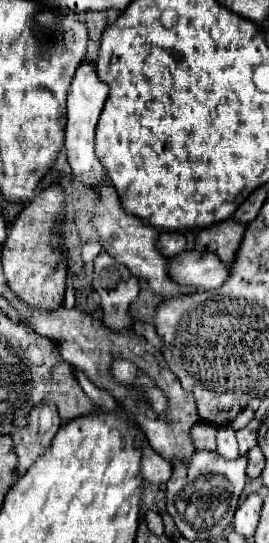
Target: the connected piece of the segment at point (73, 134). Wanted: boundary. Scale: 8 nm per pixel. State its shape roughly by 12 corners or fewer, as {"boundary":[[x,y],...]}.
{"boundary":[[83,63],[67,95],[65,149],[73,171],[105,171],[93,141],[107,97]]}

